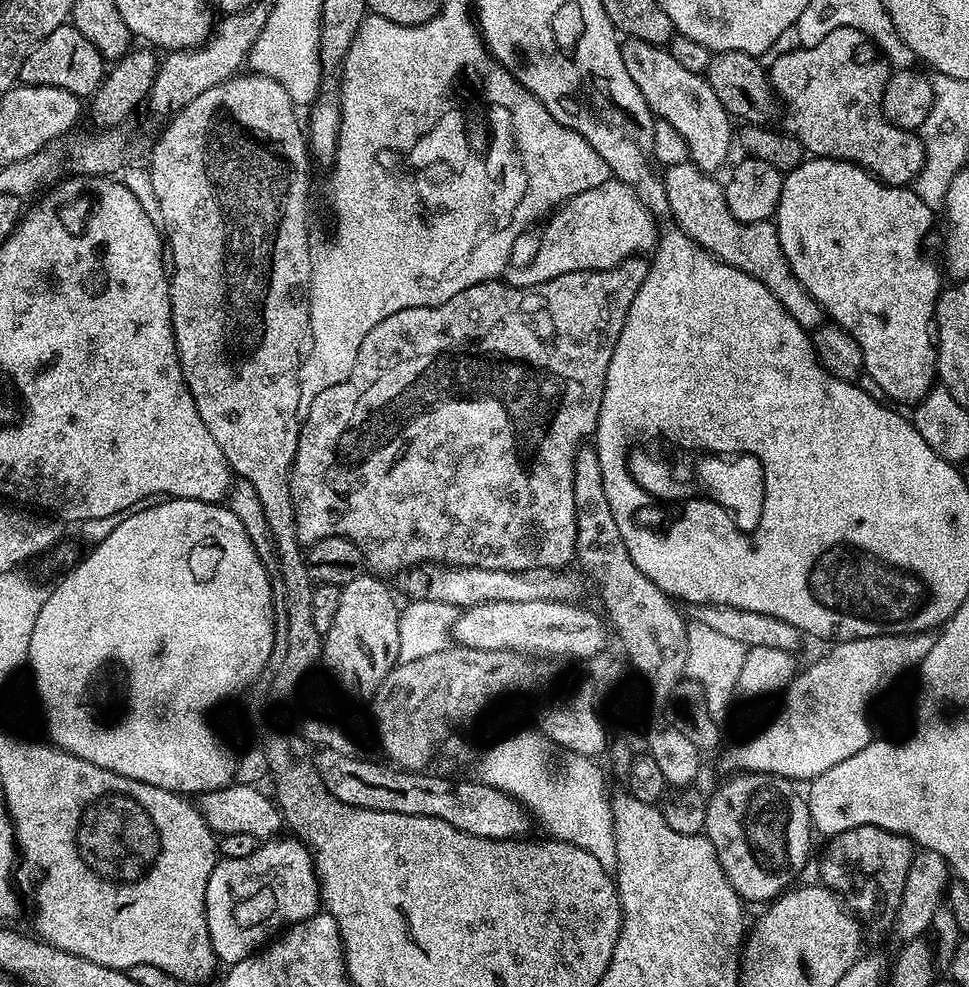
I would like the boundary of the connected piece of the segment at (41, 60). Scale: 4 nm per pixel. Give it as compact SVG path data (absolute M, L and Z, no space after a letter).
M71 23L55 28L26 58L20 71L20 80L34 86L54 86L70 90L70 94L91 98L100 89L106 75L106 61L103 56Z

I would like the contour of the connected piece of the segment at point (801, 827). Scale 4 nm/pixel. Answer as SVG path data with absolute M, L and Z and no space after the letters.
M741 771L707 797L703 831L712 841L730 886L745 902L775 900L808 860L814 829L808 817L807 799L801 793L799 796L796 788L785 776Z

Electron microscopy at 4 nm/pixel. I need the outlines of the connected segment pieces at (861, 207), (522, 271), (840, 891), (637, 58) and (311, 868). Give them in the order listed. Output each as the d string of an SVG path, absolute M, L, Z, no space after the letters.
M831 156L805 159L798 167L792 169L784 178L782 194L776 207L774 223L778 230L780 245L782 246L788 268L802 282L802 286L824 309L827 319L840 328L844 328L855 338L862 350L864 372L869 376L886 395L887 399L901 400L907 406L915 405L937 383L936 375L936 341L934 339L934 321L936 319L936 299L940 297L942 283L940 272L924 257L924 235L932 228L933 209L918 198L918 194L908 186L885 184L872 173L867 172L858 164L851 164L848 160L833 160Z
M615 178L602 182L602 186L594 186L594 190L582 190L582 194L571 196L551 213L550 219L540 236L536 255L521 268L505 268L503 283L529 288L562 278L562 274L606 270L632 256L651 253L658 243L657 217L630 186Z
M863 824L839 832L825 844L828 845L820 856L819 883L832 889L867 927L868 924L872 928L879 924L891 925L906 886L906 874L912 865L912 841L897 832Z
M628 38L621 43L620 53L626 71L634 78L634 86L642 90L642 98L646 98L653 117L670 122L686 142L688 160L703 172L719 173L719 168L728 160L732 144L734 148L734 128L732 132L733 121L722 102L718 102L718 94L710 90L707 79L685 70L668 53L667 47L658 44Z
M268 838L246 858L221 857L210 874L206 890L207 929L210 930L211 944L217 959L225 965L237 964L242 958L253 955L266 941L276 933L315 916L321 907L320 880L316 877L316 861L312 853L300 840L289 838Z

